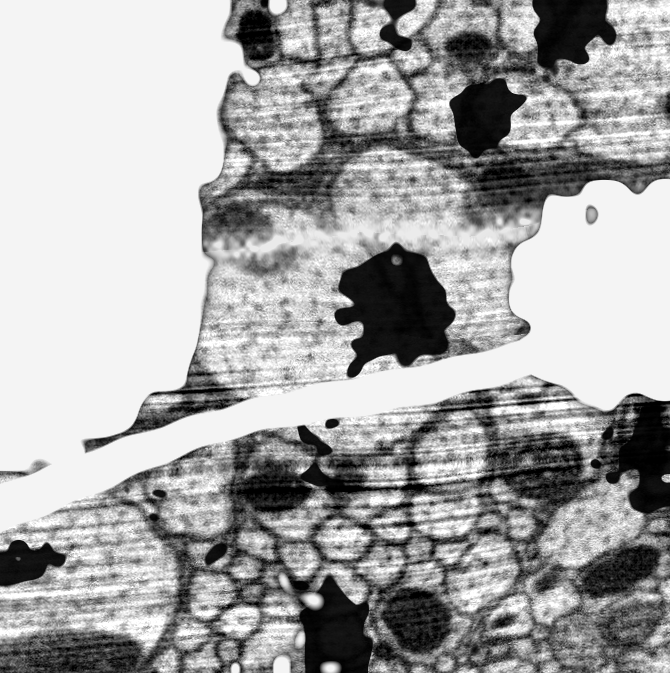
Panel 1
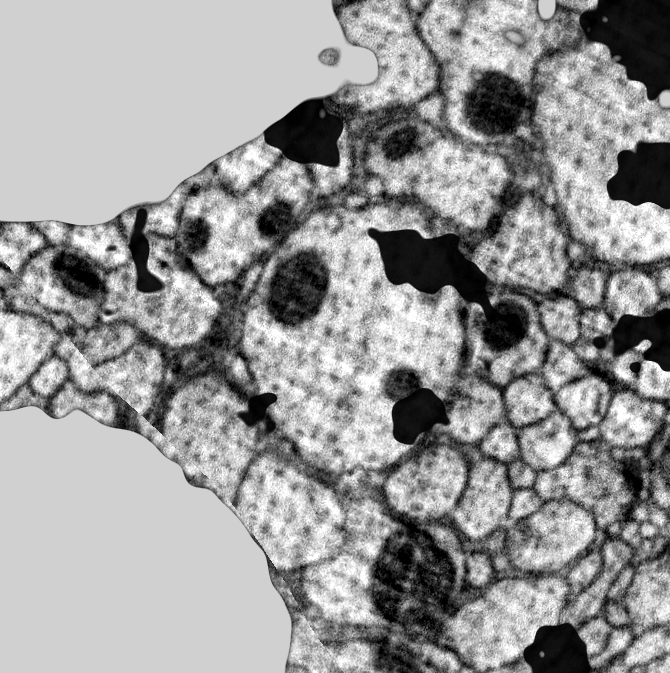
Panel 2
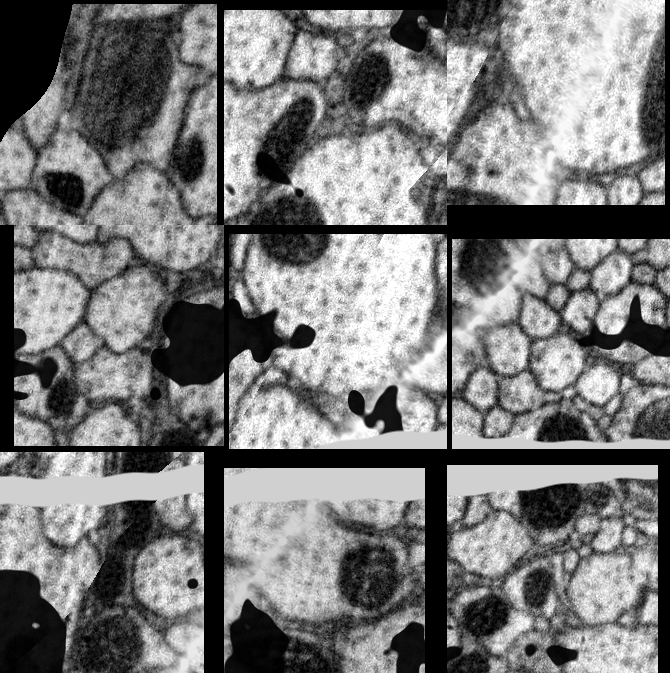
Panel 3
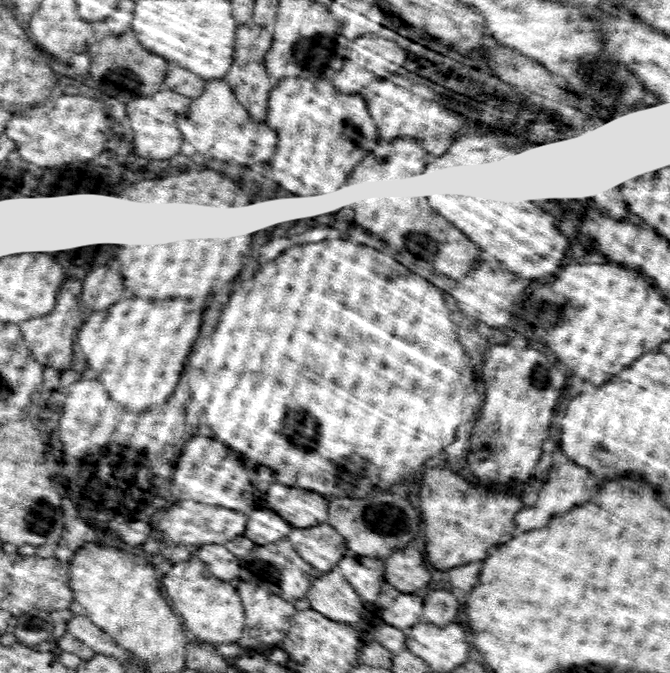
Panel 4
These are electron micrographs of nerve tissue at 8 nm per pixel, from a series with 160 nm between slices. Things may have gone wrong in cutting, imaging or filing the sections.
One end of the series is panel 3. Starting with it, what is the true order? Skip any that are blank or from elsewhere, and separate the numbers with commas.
3, 1, 2, 4

